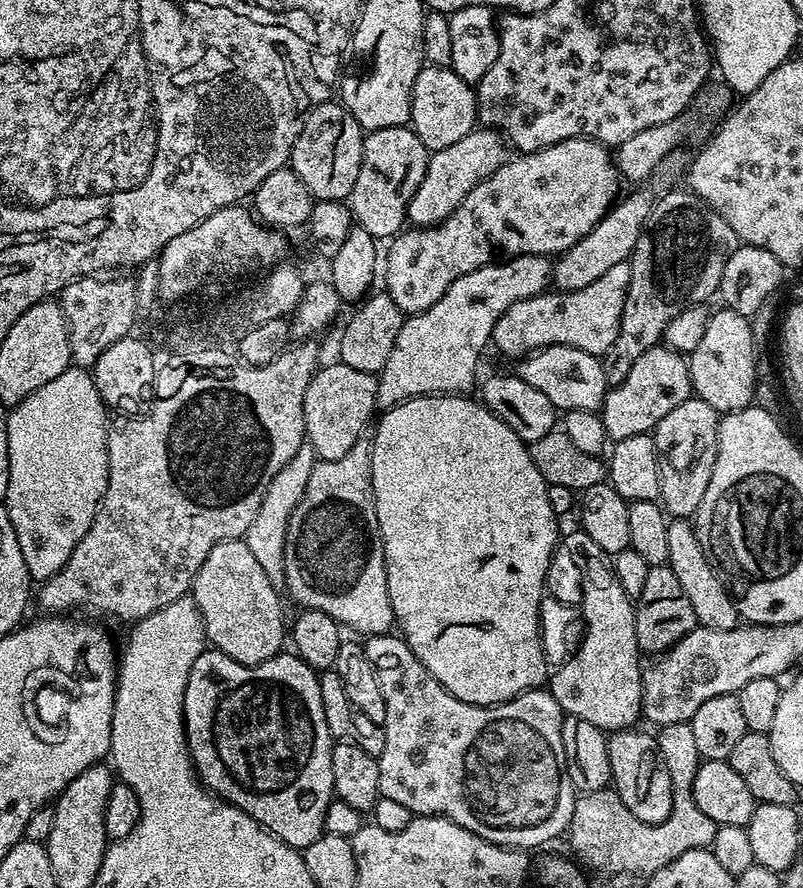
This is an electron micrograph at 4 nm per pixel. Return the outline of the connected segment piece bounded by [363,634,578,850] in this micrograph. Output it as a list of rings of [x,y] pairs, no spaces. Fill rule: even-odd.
[[[370,636],[363,646],[376,671],[378,686],[382,686],[382,698],[386,698],[386,718],[382,725],[386,746],[378,757],[381,796],[402,802],[413,816],[445,816],[478,834],[478,838],[517,850],[533,850],[567,833],[578,793],[570,782],[566,754],[562,750],[562,722],[566,714],[551,691],[533,688],[505,704],[478,706],[462,702],[445,690],[442,682],[418,662],[403,636]]]

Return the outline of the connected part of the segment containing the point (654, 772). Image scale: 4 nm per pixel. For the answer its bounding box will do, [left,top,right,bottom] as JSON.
[608,727,674,824]

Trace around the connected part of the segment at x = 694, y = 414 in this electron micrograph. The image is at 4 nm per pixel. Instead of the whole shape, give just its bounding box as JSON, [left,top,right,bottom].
[654,398,721,517]

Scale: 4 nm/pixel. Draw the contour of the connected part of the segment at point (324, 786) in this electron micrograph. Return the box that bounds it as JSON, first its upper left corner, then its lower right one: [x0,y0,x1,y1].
[184,650,334,850]

